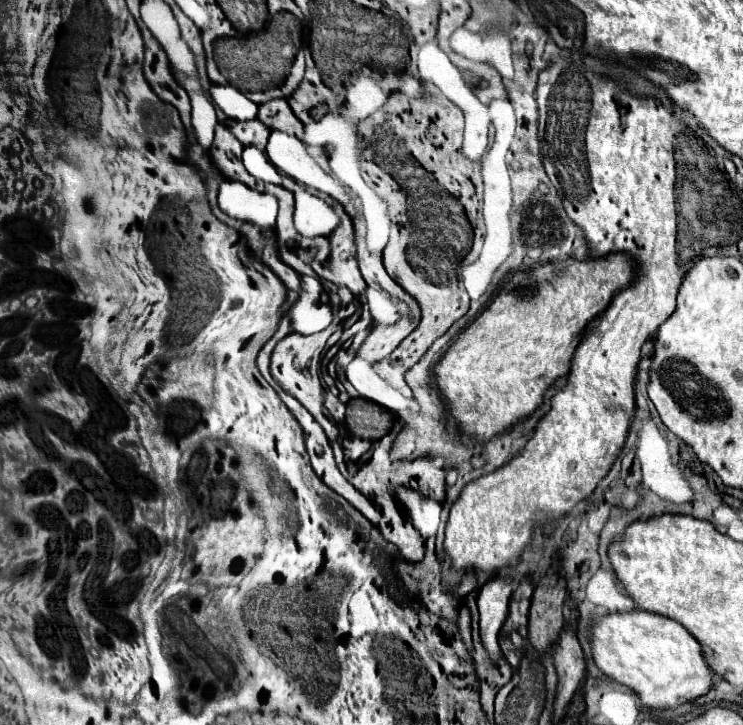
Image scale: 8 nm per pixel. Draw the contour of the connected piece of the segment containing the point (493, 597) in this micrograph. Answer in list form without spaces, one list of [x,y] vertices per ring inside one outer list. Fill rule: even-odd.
[[[494,578],[478,594],[480,610],[480,640],[492,664],[500,660],[498,636],[508,616],[508,600],[512,594],[512,580]]]

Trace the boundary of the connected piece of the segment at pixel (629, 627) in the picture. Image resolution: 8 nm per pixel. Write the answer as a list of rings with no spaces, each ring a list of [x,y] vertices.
[[[642,610],[612,612],[600,620],[592,618],[590,628],[592,628],[590,646],[592,646],[594,664],[608,678],[632,688],[640,696],[642,706],[674,708],[686,700],[694,700],[694,698],[706,694],[708,688],[712,686],[712,670],[706,666],[696,638],[688,630],[684,630],[678,622],[674,622],[666,616],[660,616],[654,612],[642,612]]]

